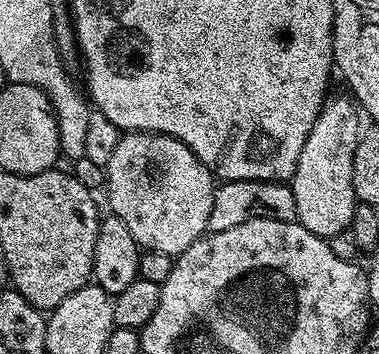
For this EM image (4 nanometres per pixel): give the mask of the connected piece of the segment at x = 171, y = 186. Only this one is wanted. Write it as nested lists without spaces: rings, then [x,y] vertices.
[[[128,132],[111,148],[111,157],[105,160],[105,193],[110,215],[121,218],[129,226],[129,234],[140,249],[149,252],[180,256],[193,242],[207,232],[209,210],[213,210],[213,198],[217,187],[216,177],[210,168],[199,161],[197,154],[172,136],[156,132]]]

